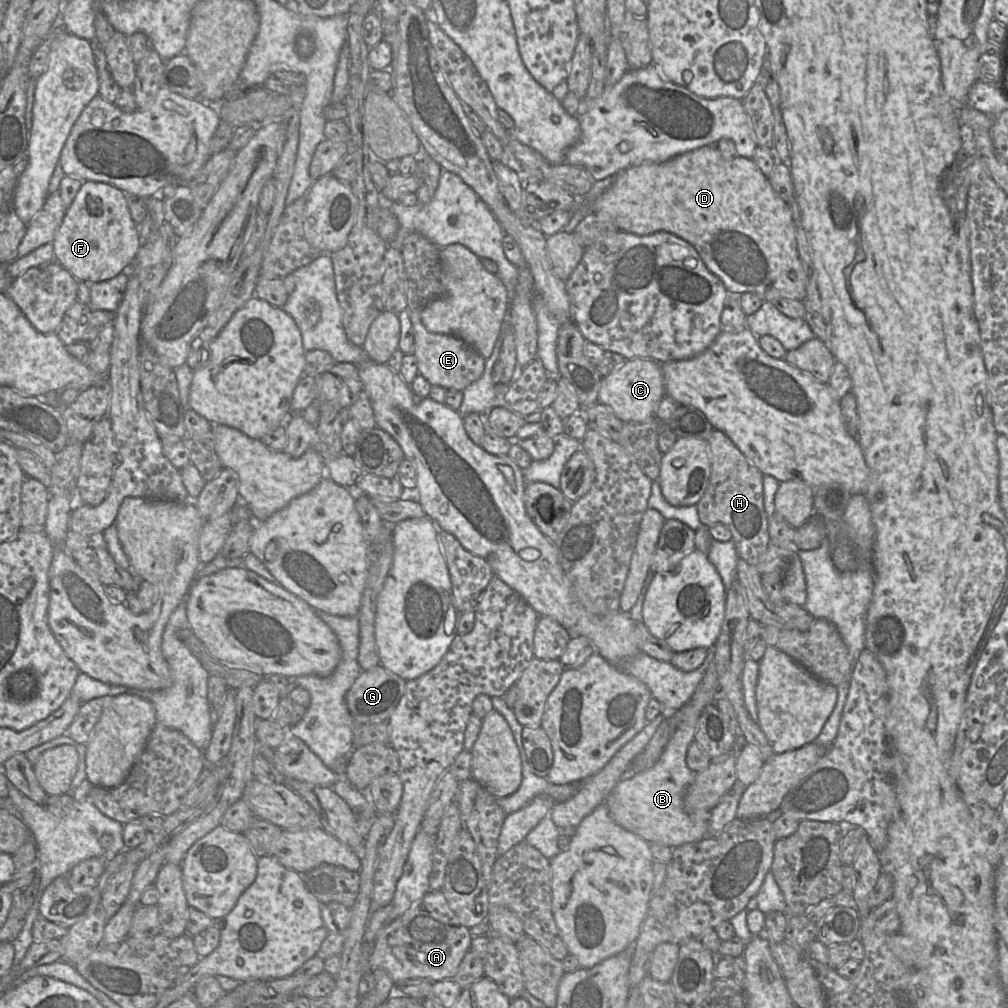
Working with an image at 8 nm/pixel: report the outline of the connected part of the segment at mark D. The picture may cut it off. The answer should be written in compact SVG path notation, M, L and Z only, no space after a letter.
M716 144L703 146L680 154L663 163L645 162L619 172L616 174L615 181L611 187L591 204L591 212L596 213L604 221L612 222L619 231L639 236L650 235L656 232L668 232L688 242L696 249L706 267L720 278L729 295L740 295L750 292L759 296L763 301L776 297L801 301L806 295L807 274L798 251L796 224L792 206L777 195L769 182L769 178L763 174L752 158L736 156L732 159L725 159Z

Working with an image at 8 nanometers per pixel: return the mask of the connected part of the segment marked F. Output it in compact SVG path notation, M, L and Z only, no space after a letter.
M97 181L82 183L53 241L55 261L78 281L87 284L128 272L141 244L138 224L131 217L127 195L111 184Z

